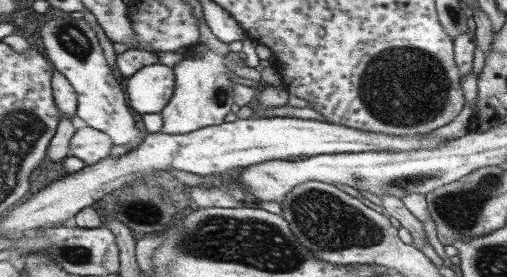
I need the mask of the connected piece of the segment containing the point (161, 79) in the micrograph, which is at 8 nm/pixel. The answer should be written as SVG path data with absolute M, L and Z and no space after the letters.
M158 63L158 65L148 65L138 74L128 77L128 88L130 88L131 104L134 105L138 113L163 113L175 96L176 73L172 66Z

